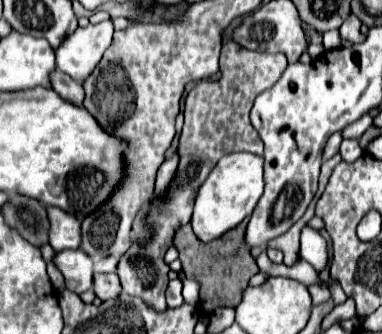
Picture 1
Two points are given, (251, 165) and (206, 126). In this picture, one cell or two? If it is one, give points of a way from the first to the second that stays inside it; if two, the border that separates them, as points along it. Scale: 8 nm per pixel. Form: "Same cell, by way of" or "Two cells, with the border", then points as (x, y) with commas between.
Two cells, with the border (191, 218), (193, 214), (193, 201), (196, 199), (198, 188), (204, 183), (204, 180), (206, 180), (223, 155), (247, 152), (263, 157)

